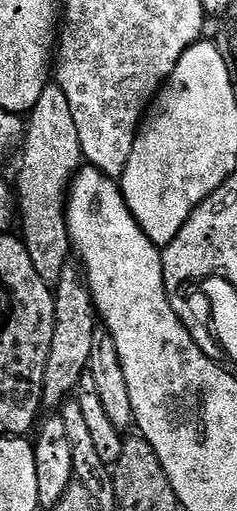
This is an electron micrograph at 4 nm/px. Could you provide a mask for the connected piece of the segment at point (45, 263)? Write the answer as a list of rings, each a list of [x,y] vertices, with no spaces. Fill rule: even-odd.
[[[48,84],[44,92],[40,92],[40,100],[36,100],[24,122],[21,150],[18,188],[16,184],[16,210],[19,215],[22,213],[20,237],[28,256],[32,256],[32,268],[40,272],[40,280],[53,284],[60,280],[60,272],[64,272],[72,258],[66,199],[75,174],[84,165],[80,132],[76,132],[76,119],[72,117],[72,107],[68,104],[68,96],[64,96],[64,88]]]

